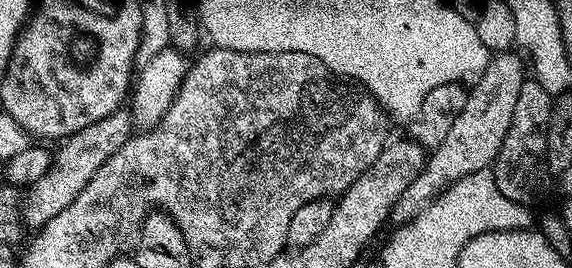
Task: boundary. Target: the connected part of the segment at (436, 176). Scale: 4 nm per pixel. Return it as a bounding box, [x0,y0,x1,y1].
[392,51,526,222]

